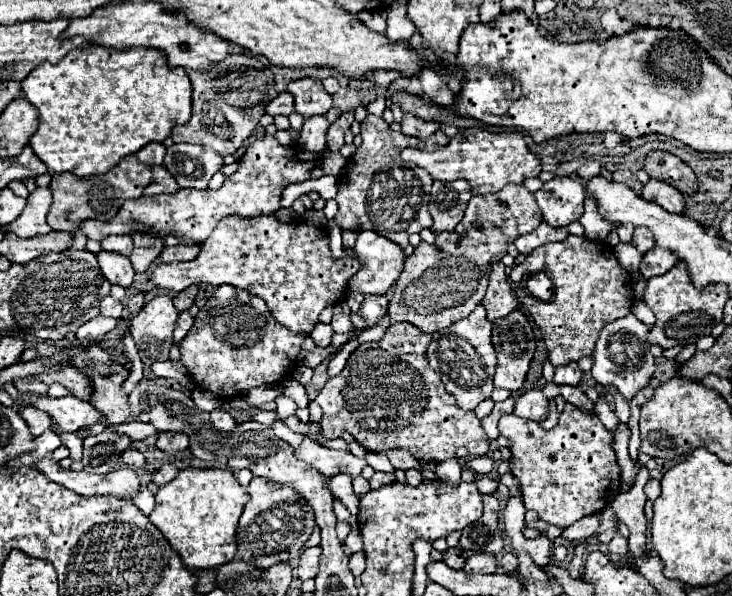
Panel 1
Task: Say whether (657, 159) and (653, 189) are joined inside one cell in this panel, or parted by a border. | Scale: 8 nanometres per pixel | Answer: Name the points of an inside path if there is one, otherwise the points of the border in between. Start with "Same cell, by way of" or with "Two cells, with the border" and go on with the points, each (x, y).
Two cells, with the border (651, 179), (661, 180), (666, 184), (670, 184), (670, 186), (673, 186), (674, 188), (676, 188), (676, 190), (679, 190), (687, 199)

